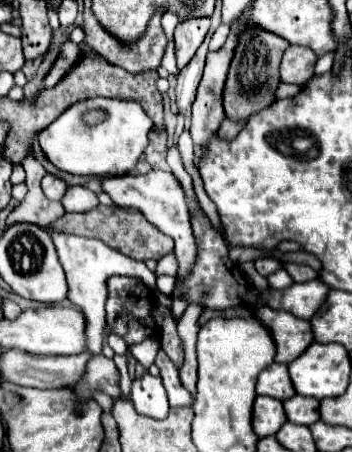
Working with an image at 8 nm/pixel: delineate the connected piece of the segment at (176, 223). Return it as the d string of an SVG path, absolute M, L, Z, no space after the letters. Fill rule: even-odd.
M149 171L147 175L115 175L115 177L105 177L101 181L101 189L113 199L115 205L123 207L137 207L143 211L143 215L159 227L165 235L169 235L174 241L174 253L179 263L177 271L177 281L185 281L195 265L197 257L197 243L192 235L191 215L189 207L185 201L185 191L177 177L171 171Z

